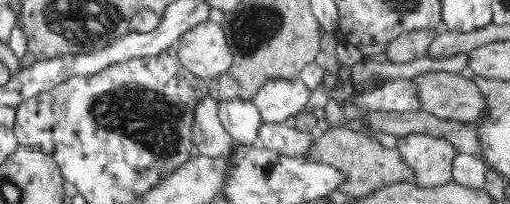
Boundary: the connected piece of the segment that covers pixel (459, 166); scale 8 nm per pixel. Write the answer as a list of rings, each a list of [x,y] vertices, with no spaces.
[[[457,153],[452,163],[453,182],[466,187],[485,188],[486,163],[480,157]]]

